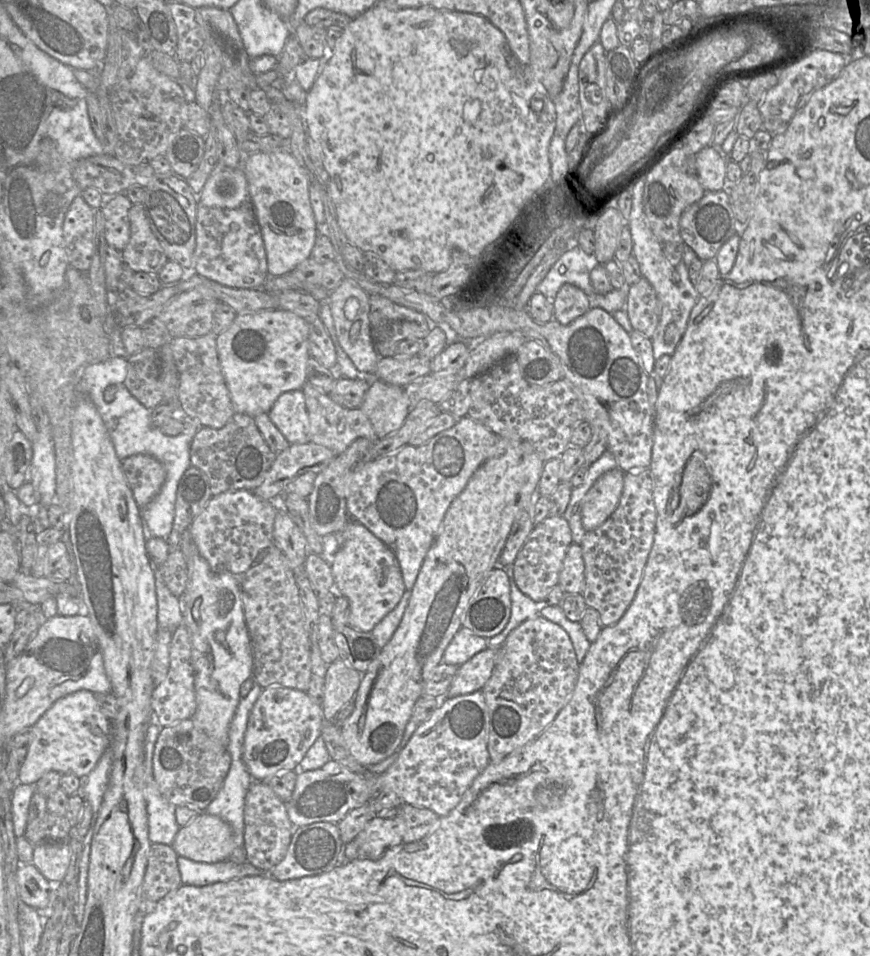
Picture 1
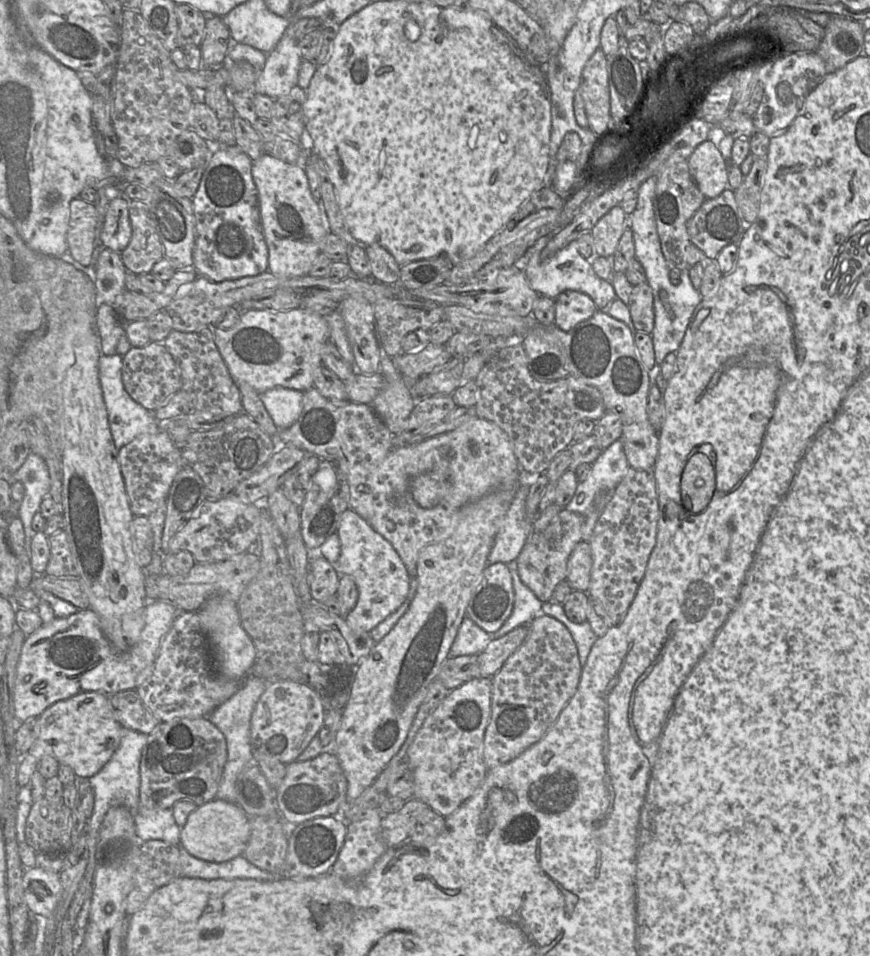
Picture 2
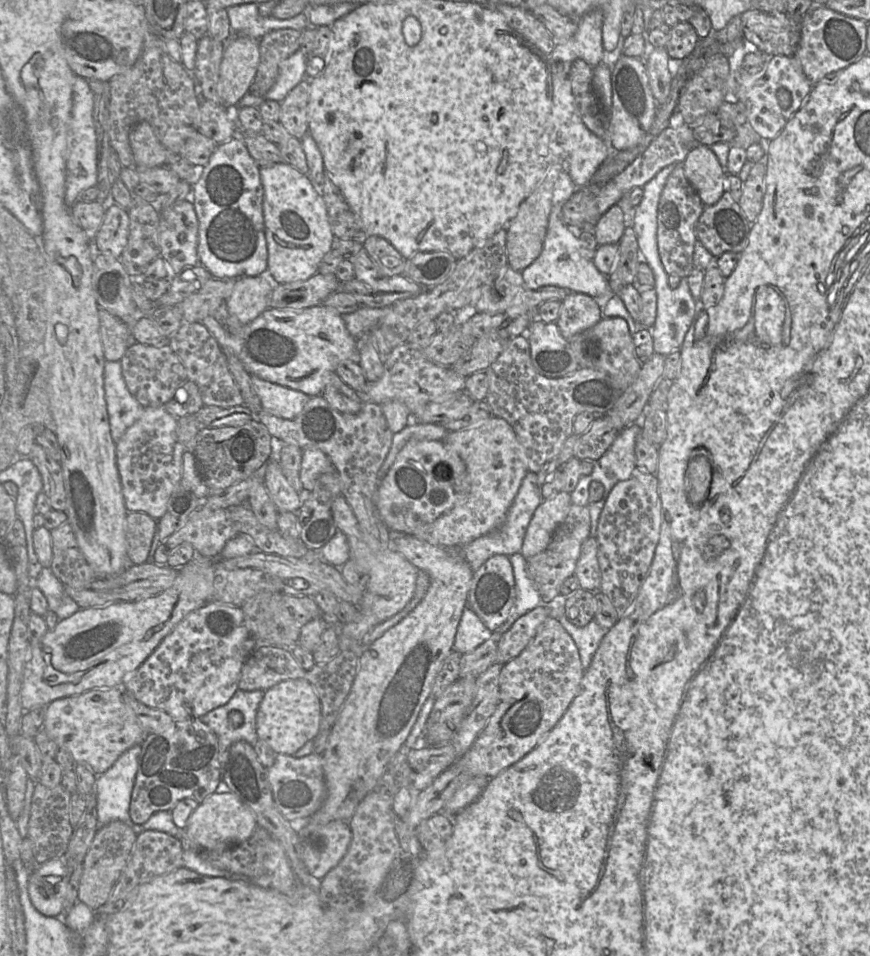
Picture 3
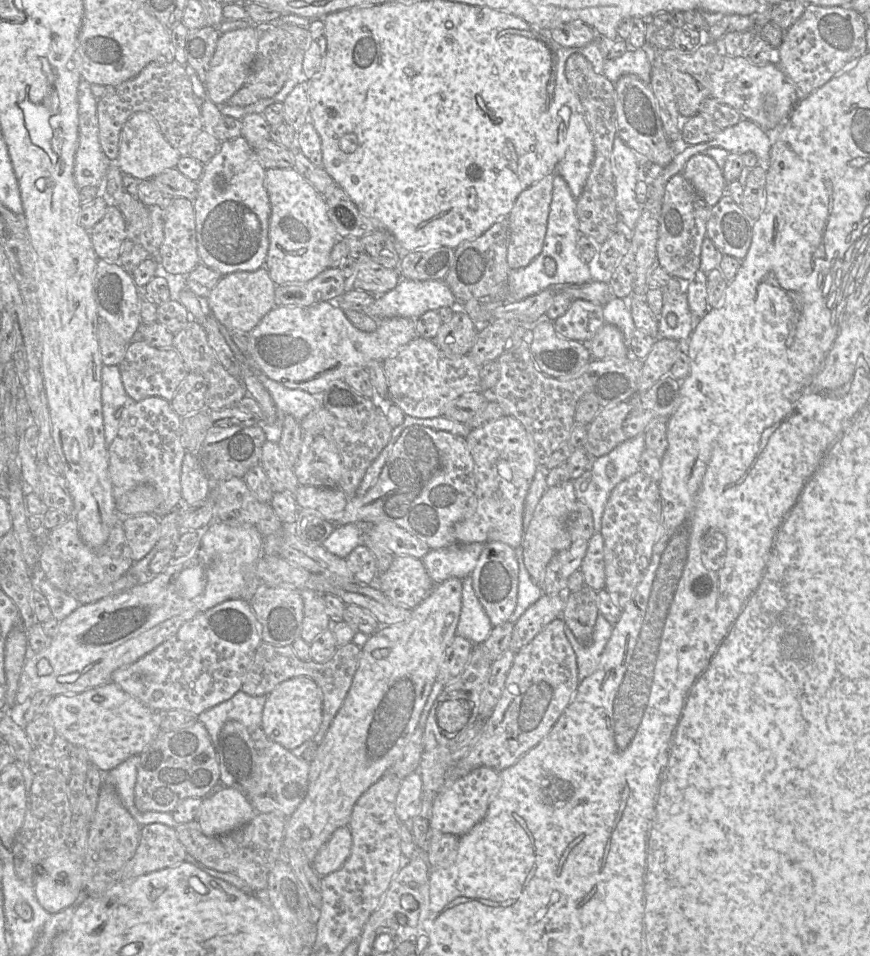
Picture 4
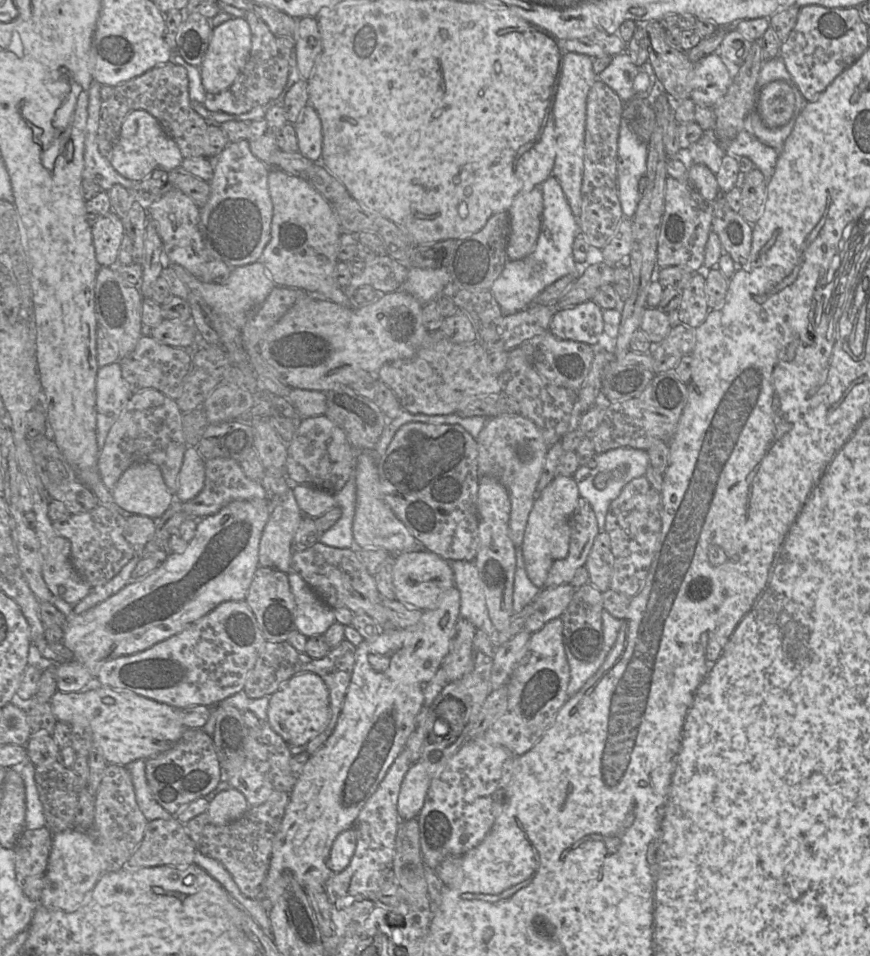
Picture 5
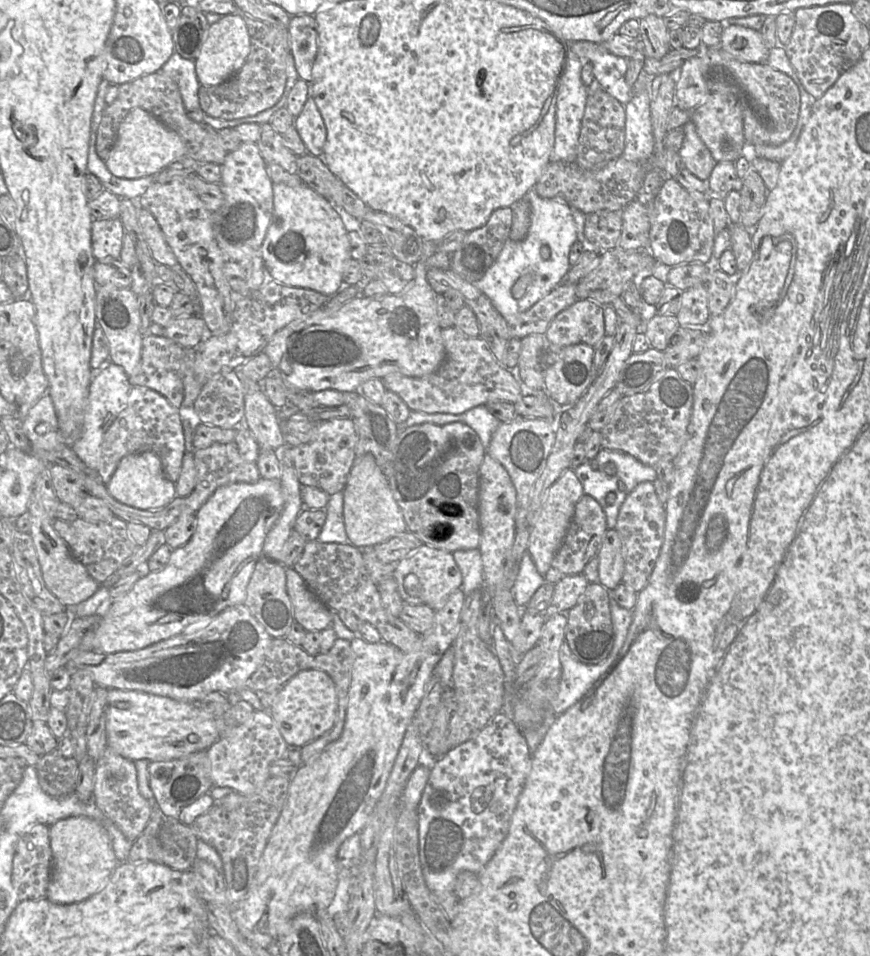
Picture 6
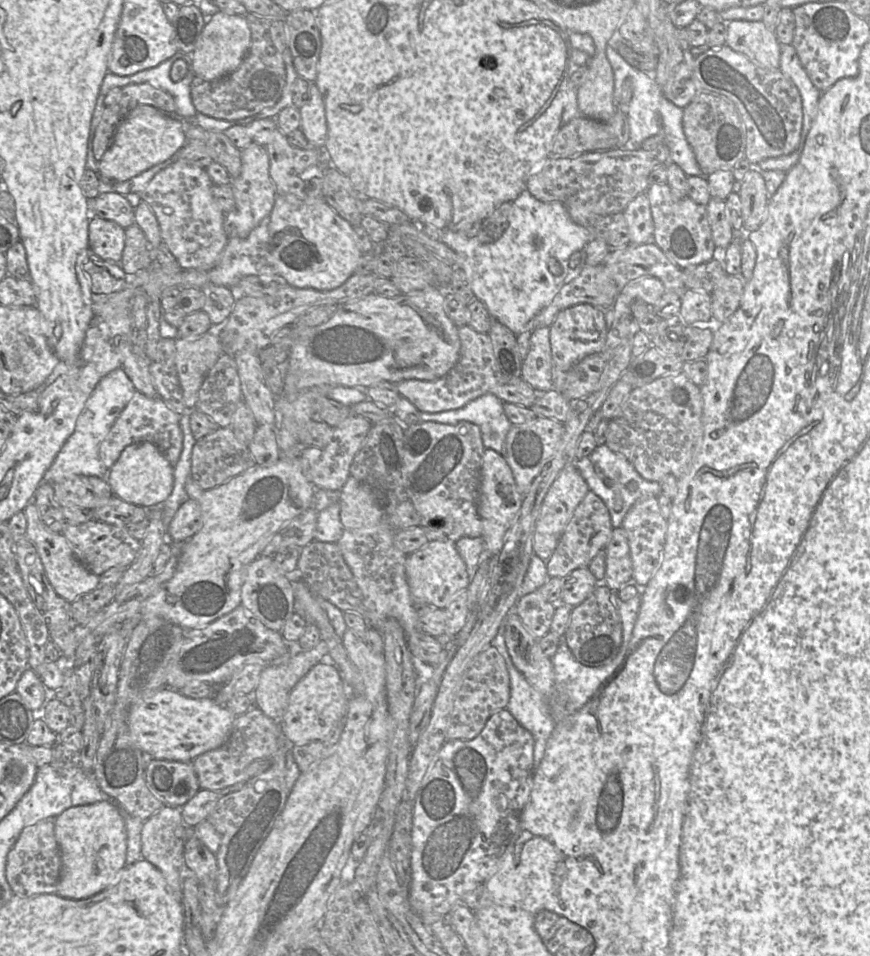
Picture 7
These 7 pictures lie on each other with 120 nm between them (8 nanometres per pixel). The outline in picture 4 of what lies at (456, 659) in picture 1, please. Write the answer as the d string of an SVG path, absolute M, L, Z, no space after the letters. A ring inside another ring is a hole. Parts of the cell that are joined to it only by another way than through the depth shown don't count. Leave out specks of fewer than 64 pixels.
M471 578L462 579L462 605L456 635L475 644L483 644L493 628L483 606L477 598Z

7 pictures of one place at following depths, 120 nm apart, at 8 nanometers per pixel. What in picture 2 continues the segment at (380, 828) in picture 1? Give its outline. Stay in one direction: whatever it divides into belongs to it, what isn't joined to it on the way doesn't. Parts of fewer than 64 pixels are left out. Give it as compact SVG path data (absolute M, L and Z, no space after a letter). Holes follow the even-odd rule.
M417 798L406 801L401 810L384 815L382 819L382 837L388 847L400 844L410 838L419 815L429 807Z

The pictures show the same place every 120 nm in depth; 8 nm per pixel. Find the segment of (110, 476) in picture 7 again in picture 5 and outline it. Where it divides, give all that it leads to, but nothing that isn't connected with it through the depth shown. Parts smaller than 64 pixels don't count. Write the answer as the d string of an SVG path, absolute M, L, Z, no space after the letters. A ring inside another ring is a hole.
M151 462L129 467L111 492L116 504L128 514L152 519L162 516L175 500L160 468Z

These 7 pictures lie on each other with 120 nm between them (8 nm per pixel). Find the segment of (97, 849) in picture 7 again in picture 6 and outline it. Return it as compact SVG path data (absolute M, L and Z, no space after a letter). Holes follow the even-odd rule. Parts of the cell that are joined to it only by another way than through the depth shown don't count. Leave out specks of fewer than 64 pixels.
M84 815L61 819L49 827L52 870L46 897L63 905L90 898L106 884L119 864L107 830Z

